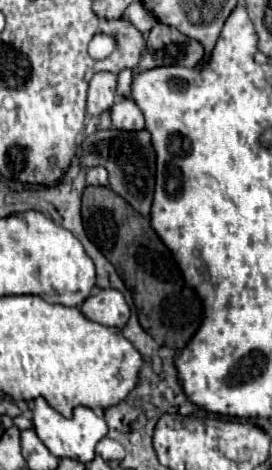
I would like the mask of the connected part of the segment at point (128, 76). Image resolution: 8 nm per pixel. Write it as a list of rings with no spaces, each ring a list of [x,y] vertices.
[[[124,69],[118,73],[118,97],[128,99],[130,97],[130,85],[132,85],[132,71]]]

